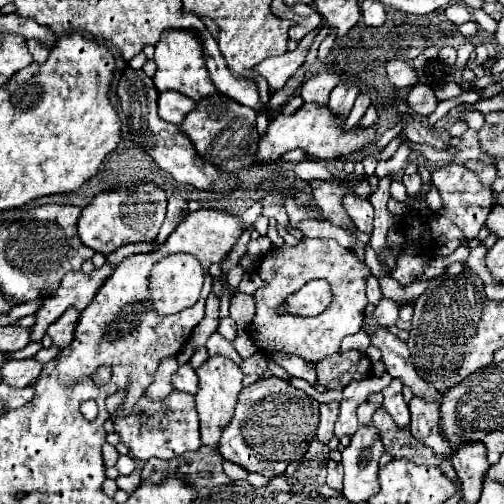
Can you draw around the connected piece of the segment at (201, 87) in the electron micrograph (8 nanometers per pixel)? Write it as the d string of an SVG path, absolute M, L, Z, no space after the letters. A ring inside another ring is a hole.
M168 28L158 44L156 44L156 54L154 54L154 62L158 66L156 76L154 76L154 84L158 88L158 92L166 92L166 90L176 90L184 96L190 96L192 100L202 100L206 96L214 96L218 94L216 86L212 84L212 80L208 78L208 70L206 70L206 60L204 60L204 46L202 40L196 32L192 30L174 30Z

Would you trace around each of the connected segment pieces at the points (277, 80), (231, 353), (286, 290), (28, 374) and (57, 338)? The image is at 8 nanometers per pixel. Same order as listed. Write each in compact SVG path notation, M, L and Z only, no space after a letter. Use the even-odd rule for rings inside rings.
M320 28L308 32L308 34L302 38L302 42L298 44L296 50L286 52L284 56L268 58L268 60L260 62L260 64L254 68L256 74L260 74L260 76L264 76L264 78L268 80L270 92L280 90L280 88L286 84L286 80L288 80L290 76L294 76L294 72L304 64L304 60L306 60L306 56L308 56L308 52L310 52L310 48L312 48L312 42L314 42L314 38L316 38L318 32L320 32Z
M214 332L210 338L208 338L208 342L206 342L206 348L208 348L208 354L210 356L216 356L216 354L220 354L220 356L226 356L226 358L232 358L236 364L242 364L242 358L240 358L240 354L234 350L234 346L228 342L228 340L224 340L218 332Z
M304 238L296 246L284 246L272 256L262 258L260 278L264 286L256 290L256 316L252 320L252 340L260 352L286 352L296 354L308 362L318 362L340 350L344 336L362 328L366 300L366 280L370 268L358 260L350 250L342 248L336 240ZM326 278L332 286L332 304L314 318L298 318L290 314L278 314L280 304L294 292L298 292L308 280Z
M34 358L8 360L2 366L2 376L4 376L4 382L14 384L14 388L24 388L24 386L30 386L32 382L38 380L42 368L44 368L44 364Z
M68 308L68 312L64 312L64 316L60 316L60 320L56 320L56 324L48 326L46 332L50 334L50 338L54 340L56 346L66 348L74 340L78 316L80 316L80 312L76 308Z

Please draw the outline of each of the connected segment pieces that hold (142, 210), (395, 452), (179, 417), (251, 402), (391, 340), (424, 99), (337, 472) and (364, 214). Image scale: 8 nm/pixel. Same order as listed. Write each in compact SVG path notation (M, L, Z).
M148 180L140 184L130 184L126 188L100 192L92 198L92 202L82 210L78 218L78 234L80 240L102 254L110 254L124 244L132 242L152 242L158 236L158 230L166 216L166 194L164 190Z
M378 408L374 412L374 426L382 438L384 452L390 454L394 460L408 458L414 464L430 464L430 466L440 464L440 458L434 454L434 450L420 444L410 434L410 428L396 426L392 416L384 408Z
M120 390L120 392L116 392L108 398L110 400L106 400L106 408L112 416L114 432L130 448L134 458L138 458L142 462L146 462L150 458L170 460L170 458L176 458L176 456L180 456L188 450L198 450L202 446L200 432L198 432L198 414L196 414L192 394L184 394L184 392L174 390L168 398L156 400L156 402L142 396L138 400L138 410L132 410L126 416L118 414L118 410L120 410L124 398L126 398L126 390Z
M262 378L242 388L234 418L222 430L218 452L248 472L258 472L266 478L284 474L290 462L306 454L318 428L318 400L312 396L292 396L294 392L296 388L280 382L280 378Z
M378 328L378 332L372 336L372 344L382 350L382 362L386 364L392 378L400 378L402 384L410 386L416 396L422 396L424 400L442 400L442 392L420 380L416 370L412 368L408 348L406 344L390 334L386 328Z
M416 82L410 92L408 92L408 106L414 110L414 114L418 116L428 116L434 112L436 108L436 96L432 92L432 88L428 84L420 84Z
M328 460L328 478L326 478L326 484L330 486L330 488L334 488L334 490L342 490L342 464L338 464L338 462L332 462L332 460Z
M352 194L344 196L344 208L348 212L348 216L352 218L352 222L356 224L358 230L366 232L366 234L372 234L372 228L374 228L374 208L368 200L364 198L356 198Z

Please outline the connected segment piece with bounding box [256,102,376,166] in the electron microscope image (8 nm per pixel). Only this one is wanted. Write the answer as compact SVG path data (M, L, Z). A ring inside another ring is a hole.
M308 102L302 108L298 108L292 116L274 116L274 120L268 126L266 136L260 138L258 144L258 154L256 154L256 164L268 164L274 162L278 156L282 156L288 150L300 148L304 152L308 152L310 156L316 158L348 158L356 152L366 150L374 140L376 140L376 128L374 126L354 126L352 130L344 128L344 120L336 118L332 114L332 110L328 108L328 104L316 104L316 102Z

